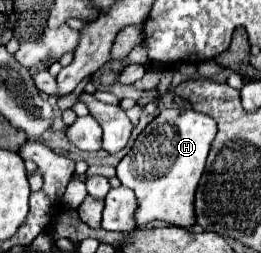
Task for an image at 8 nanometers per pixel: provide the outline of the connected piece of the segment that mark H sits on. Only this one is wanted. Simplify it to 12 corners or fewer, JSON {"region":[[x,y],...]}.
{"region":[[167,108],[117,164],[136,227],[195,226],[217,126]]}

